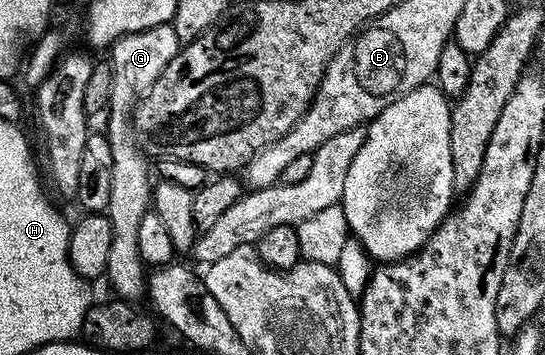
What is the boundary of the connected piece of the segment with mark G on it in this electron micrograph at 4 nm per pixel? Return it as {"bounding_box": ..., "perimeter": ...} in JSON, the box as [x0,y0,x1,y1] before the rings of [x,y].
{"bounding_box":[105,24,181,304],"perimeter":[[[169,24],[165,26],[154,26],[153,28],[142,30],[136,34],[126,34],[124,38],[119,38],[109,47],[109,61],[112,72],[112,92],[109,105],[109,113],[111,112],[111,115],[107,118],[105,133],[108,140],[111,141],[111,147],[113,148],[113,180],[111,181],[111,191],[109,191],[109,204],[105,211],[109,224],[111,225],[111,239],[109,240],[107,273],[105,278],[106,281],[111,281],[113,289],[118,290],[118,297],[120,299],[132,304],[138,303],[140,301],[138,298],[141,296],[143,298],[144,295],[147,294],[149,274],[145,269],[145,263],[137,248],[137,235],[141,220],[145,220],[145,216],[152,209],[153,187],[153,179],[151,180],[151,174],[147,171],[147,162],[143,159],[142,152],[139,151],[140,143],[133,133],[132,114],[135,107],[139,105],[143,95],[146,94],[152,84],[159,79],[161,72],[165,72],[169,60],[173,60],[173,56],[177,56],[180,49],[181,43],[177,32]]]}

